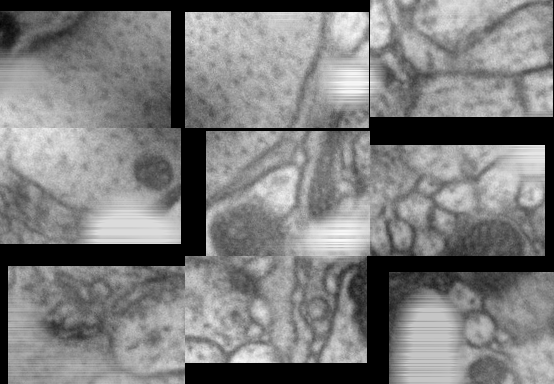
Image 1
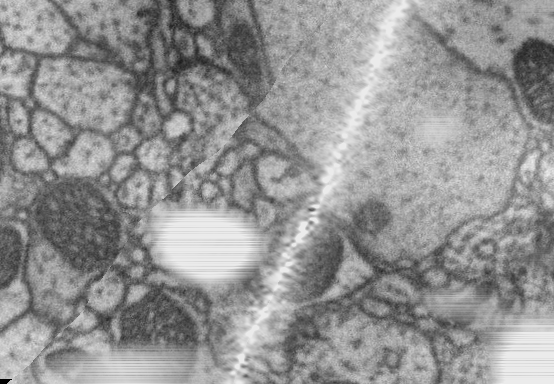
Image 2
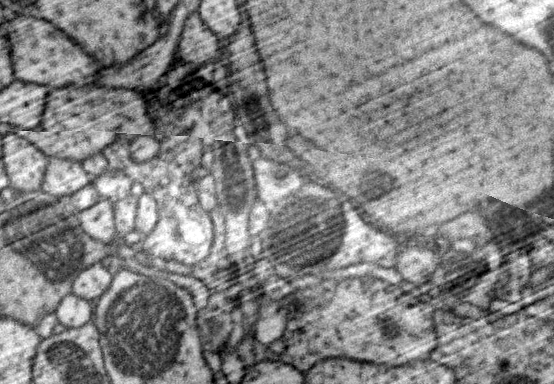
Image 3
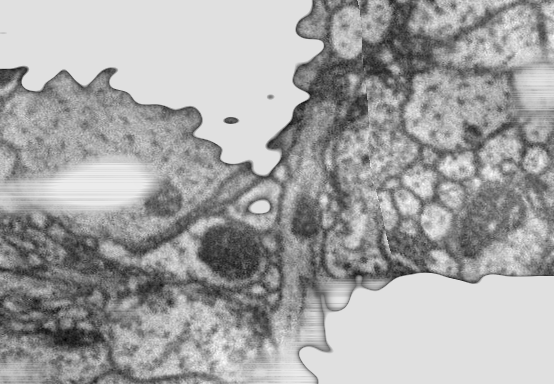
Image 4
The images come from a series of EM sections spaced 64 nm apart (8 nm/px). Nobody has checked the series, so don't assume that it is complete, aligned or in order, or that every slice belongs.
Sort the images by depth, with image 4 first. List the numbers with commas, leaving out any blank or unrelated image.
4, 1, 3, 2

